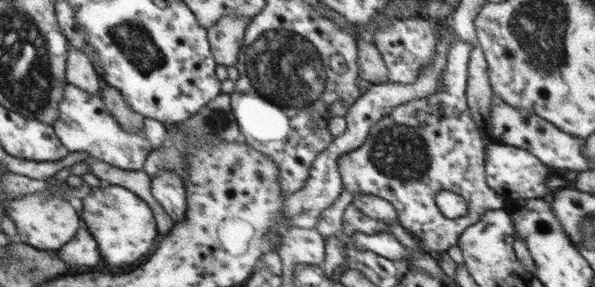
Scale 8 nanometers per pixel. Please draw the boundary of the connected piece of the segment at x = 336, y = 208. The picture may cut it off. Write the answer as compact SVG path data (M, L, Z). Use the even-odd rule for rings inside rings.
M459 38L453 40L447 56L447 67L443 72L442 88L438 95L429 99L418 99L397 106L385 115L377 124L373 124L369 137L362 143L362 146L353 150L343 157L339 158L339 174L343 181L343 191L333 202L330 208L327 208L322 214L316 229L324 240L329 236L339 236L341 232L342 219L345 210L352 204L355 195L371 194L389 202L397 212L397 222L409 231L419 245L423 247L424 252L447 251L450 246L456 245L461 233L473 223L479 222L481 216L490 209L503 209L504 197L498 195L486 183L484 162L485 147L480 132L476 128L475 120L468 108L466 98L466 85L468 80L469 53L473 46L471 42L461 42ZM443 190L451 190L464 198L467 204L468 212L461 217L447 218L436 207L436 195Z

